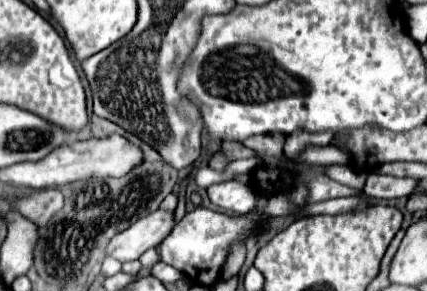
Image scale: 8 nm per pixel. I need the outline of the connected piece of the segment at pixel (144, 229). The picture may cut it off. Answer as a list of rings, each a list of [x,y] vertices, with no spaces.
[[[156,210],[146,218],[140,218],[122,234],[116,234],[108,246],[106,256],[116,258],[120,262],[138,260],[148,248],[156,248],[174,228],[174,216]]]

